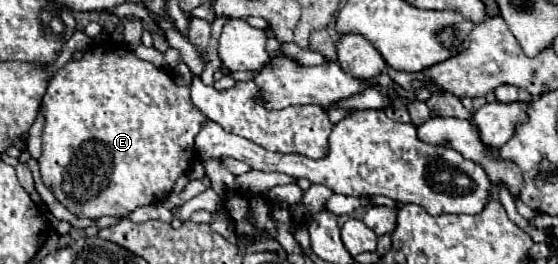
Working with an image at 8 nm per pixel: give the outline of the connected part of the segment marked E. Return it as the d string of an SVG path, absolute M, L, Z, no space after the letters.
M95 46L95 48L87 50L81 60L69 60L51 78L49 88L47 88L47 92L43 96L43 102L41 102L41 110L43 110L43 116L45 116L45 126L43 126L43 136L41 136L41 140L43 140L41 150L43 152L41 152L41 158L39 158L39 168L41 168L43 184L47 188L51 188L51 192L57 198L57 202L61 202L69 212L79 214L79 218L83 218L83 216L87 216L87 218L101 218L101 216L125 218L137 206L163 202L167 198L167 194L171 192L175 180L179 176L183 176L183 174L189 174L189 168L197 160L197 154L195 154L195 136L201 132L201 128L203 128L203 124L207 120L203 116L203 112L189 100L189 86L177 84L173 72L169 72L169 70L163 72L155 64L137 58L125 46Z

